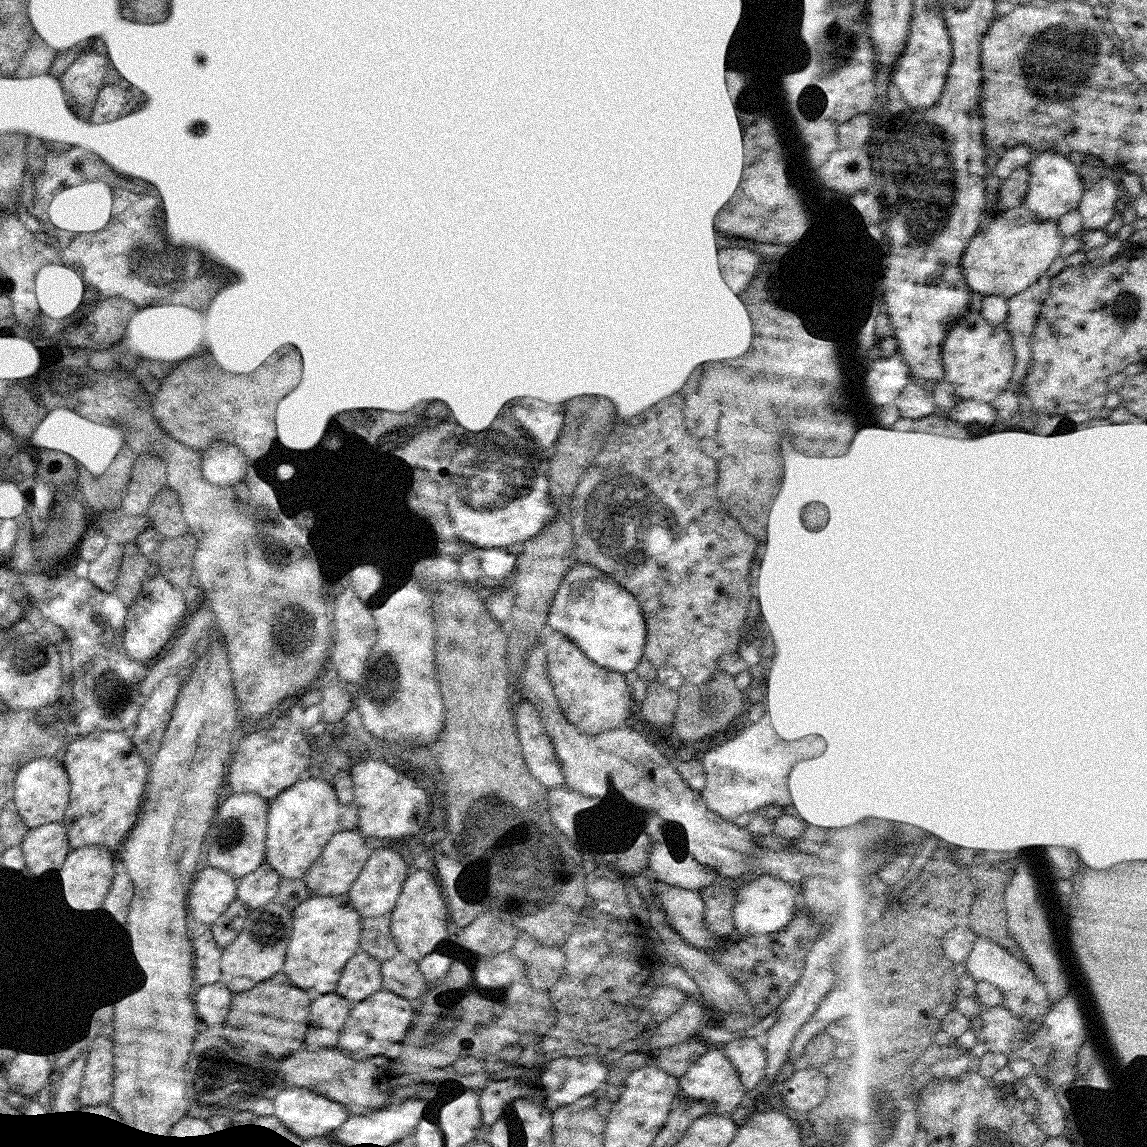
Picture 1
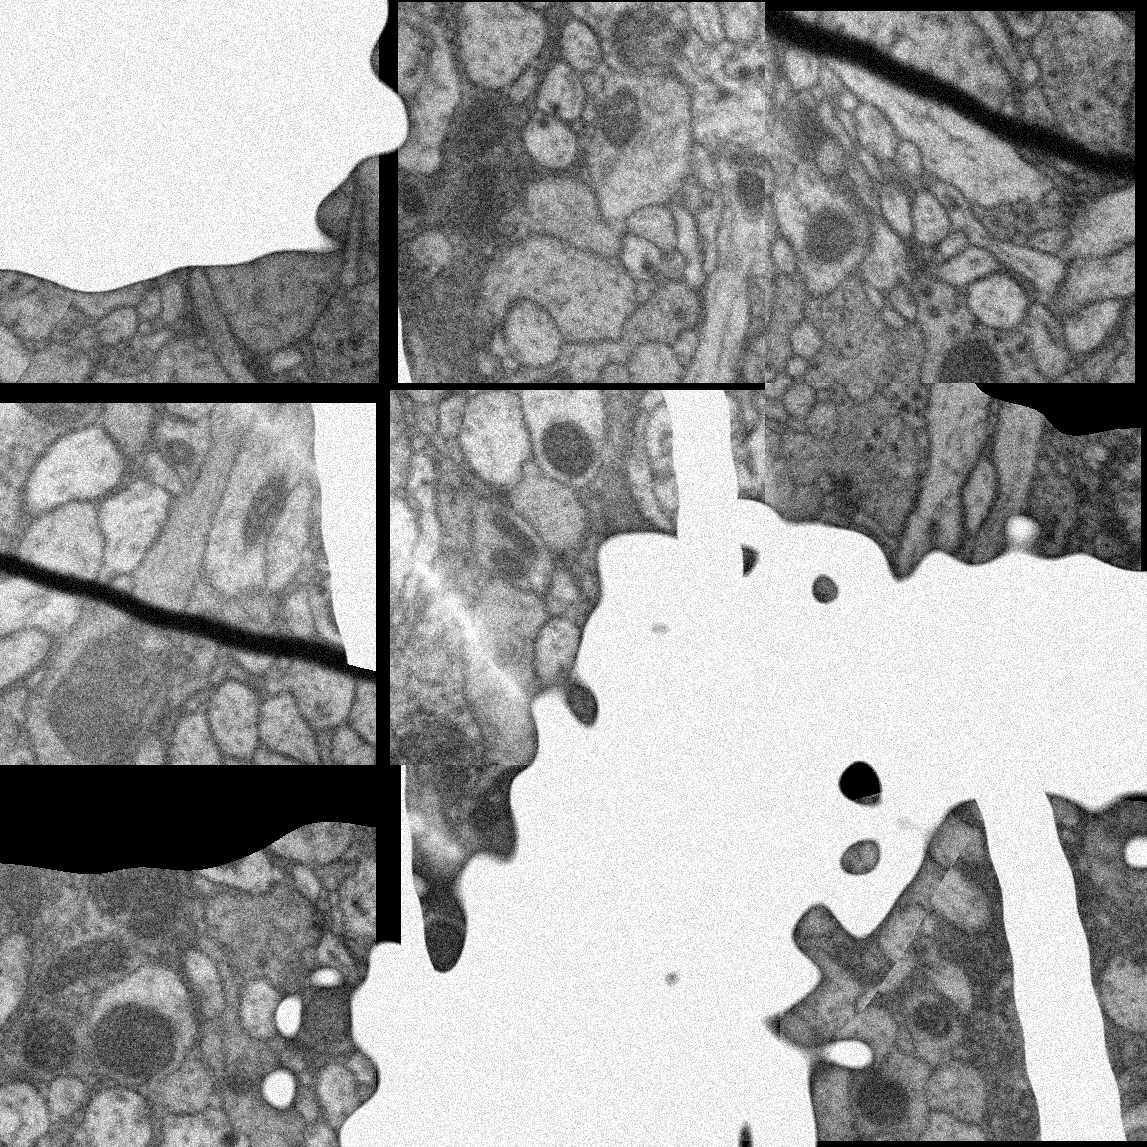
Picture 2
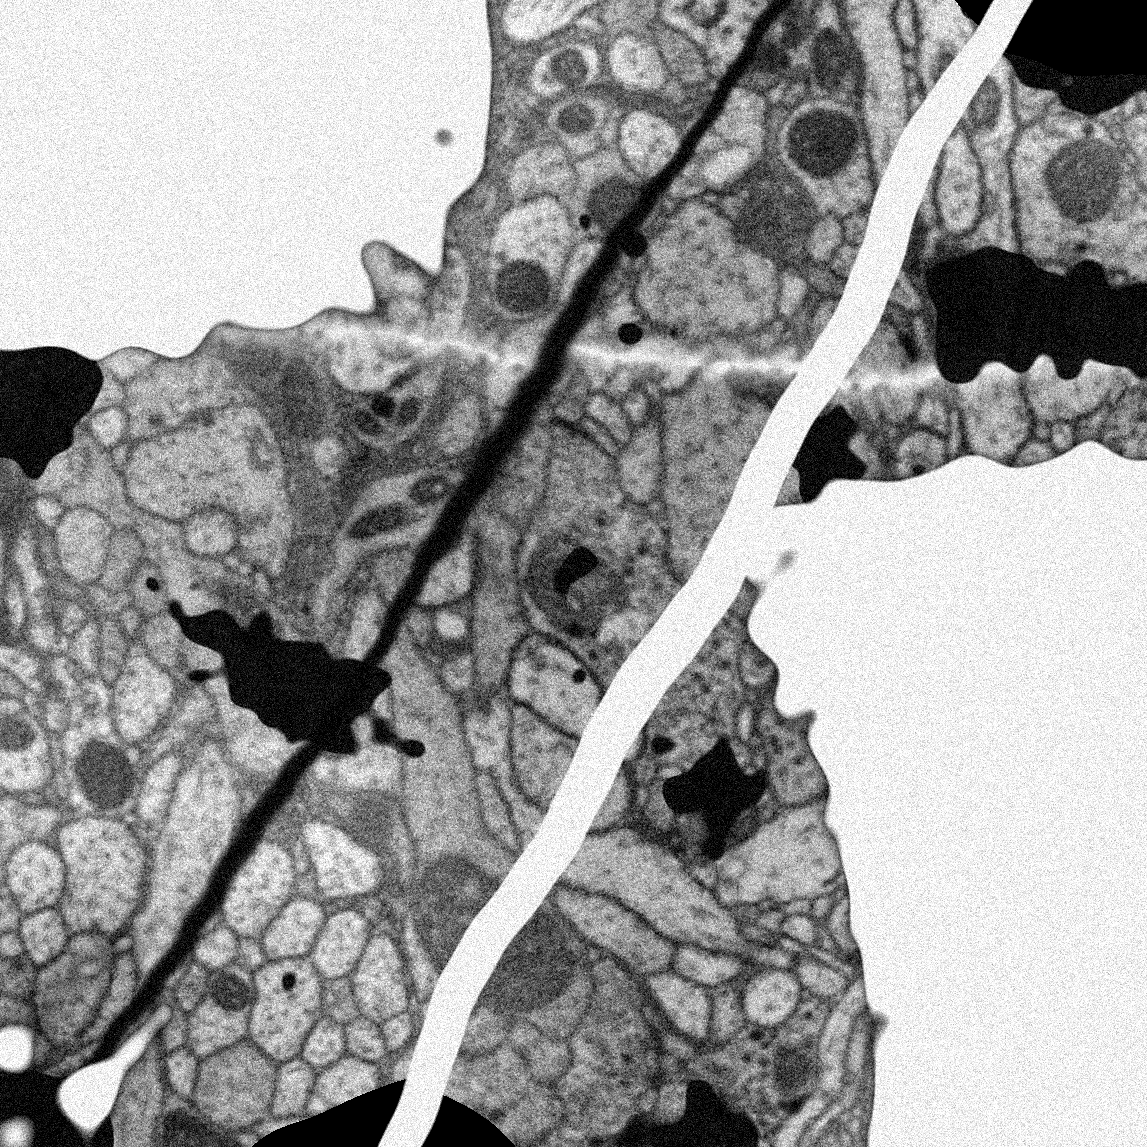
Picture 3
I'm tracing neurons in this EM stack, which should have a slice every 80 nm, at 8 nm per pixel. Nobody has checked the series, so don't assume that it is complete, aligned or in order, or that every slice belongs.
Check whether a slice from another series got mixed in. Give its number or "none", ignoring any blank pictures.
none

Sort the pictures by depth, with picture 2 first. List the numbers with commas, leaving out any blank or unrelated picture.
2, 3, 1

